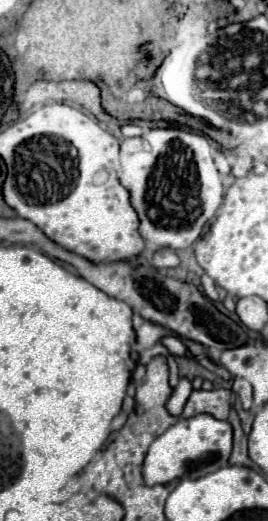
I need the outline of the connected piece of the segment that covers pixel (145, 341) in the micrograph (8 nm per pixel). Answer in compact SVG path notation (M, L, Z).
M144 321L144 325L138 329L138 337L136 337L136 341L138 341L138 345L140 347L152 347L158 339L162 339L166 333L164 333L164 329L162 327L152 327L152 323L150 321Z

